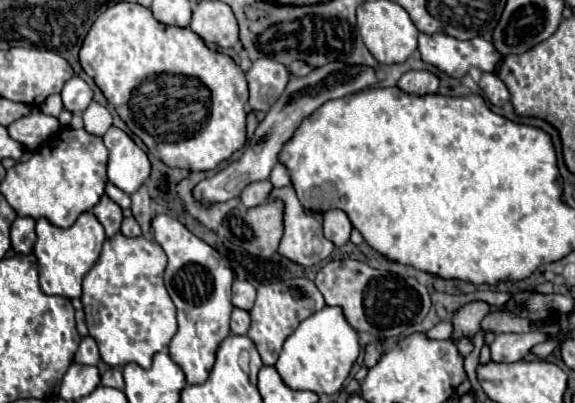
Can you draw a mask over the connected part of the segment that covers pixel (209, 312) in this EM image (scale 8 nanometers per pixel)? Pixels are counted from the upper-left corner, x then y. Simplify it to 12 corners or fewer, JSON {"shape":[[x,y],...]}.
{"shape":[[176,218],[152,220],[178,308],[168,346],[202,384],[230,334],[232,270]]}

